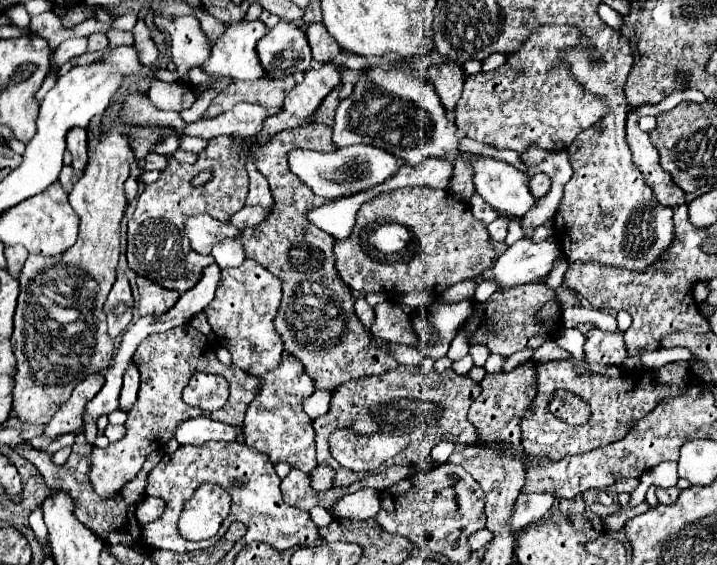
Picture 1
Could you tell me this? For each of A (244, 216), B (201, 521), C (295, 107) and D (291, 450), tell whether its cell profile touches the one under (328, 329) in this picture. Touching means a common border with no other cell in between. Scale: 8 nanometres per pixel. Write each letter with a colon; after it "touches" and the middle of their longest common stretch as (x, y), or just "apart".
A: touches (256, 224)
B: apart
C: touches (280, 131)
D: touches (303, 366)

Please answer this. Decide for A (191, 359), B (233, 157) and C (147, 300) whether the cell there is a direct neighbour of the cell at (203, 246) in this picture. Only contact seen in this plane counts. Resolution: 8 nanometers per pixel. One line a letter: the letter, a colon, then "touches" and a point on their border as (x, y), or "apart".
A: apart
B: touches (188, 236)
C: apart

